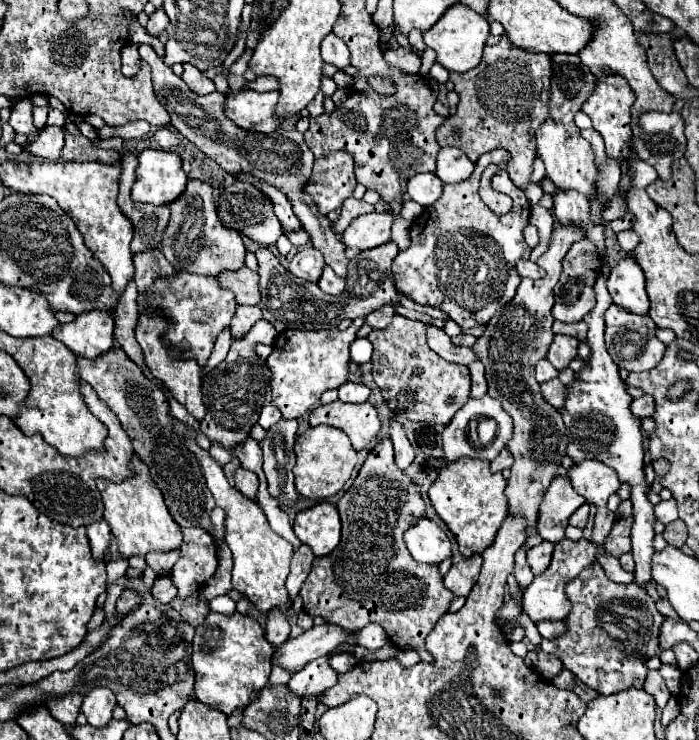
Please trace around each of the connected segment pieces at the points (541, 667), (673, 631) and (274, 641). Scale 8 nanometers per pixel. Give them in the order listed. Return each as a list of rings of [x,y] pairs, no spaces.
[[[538,651],[537,657],[536,671],[546,681],[552,681],[564,667],[556,655],[548,655],[544,651]]]
[[[664,619],[662,627],[660,627],[660,635],[658,635],[658,647],[660,647],[660,651],[672,649],[678,643],[678,623],[680,621]]]
[[[274,611],[270,617],[268,617],[268,623],[266,623],[266,639],[272,647],[278,647],[282,643],[286,643],[290,637],[290,625],[288,625],[288,619],[284,615],[280,615],[280,611]]]

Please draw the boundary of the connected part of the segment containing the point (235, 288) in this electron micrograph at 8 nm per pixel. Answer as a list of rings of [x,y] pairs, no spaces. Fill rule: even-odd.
[[[242,267],[236,273],[224,273],[218,275],[218,281],[224,289],[230,289],[236,295],[236,301],[240,305],[258,305],[260,303],[260,285],[258,285],[258,273],[250,271],[248,267]]]

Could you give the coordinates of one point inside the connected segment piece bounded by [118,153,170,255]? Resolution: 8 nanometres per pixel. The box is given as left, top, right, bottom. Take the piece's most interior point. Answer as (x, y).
(149, 221)

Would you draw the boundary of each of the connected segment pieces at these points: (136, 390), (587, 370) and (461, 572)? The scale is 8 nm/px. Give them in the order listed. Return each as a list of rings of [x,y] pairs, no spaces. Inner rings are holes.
[[[118,347],[98,355],[96,359],[76,357],[78,375],[88,381],[98,397],[114,411],[120,425],[132,439],[132,447],[138,457],[148,465],[154,483],[160,487],[172,519],[180,527],[204,527],[212,531],[210,511],[214,509],[214,497],[206,487],[198,459],[188,451],[184,437],[174,431],[174,421],[168,411],[168,399],[164,391],[150,381],[136,363],[124,355]]]
[[[604,263],[602,273],[594,285],[596,291],[596,305],[594,309],[584,315],[584,321],[588,325],[588,345],[590,345],[590,357],[586,359],[586,365],[582,371],[578,371],[574,377],[576,381],[566,387],[566,399],[564,407],[558,409],[558,413],[564,419],[564,425],[568,429],[568,447],[566,453],[572,461],[584,461],[584,459],[598,459],[600,463],[614,463],[616,471],[620,475],[620,481],[632,481],[636,471],[632,469],[632,463],[642,463],[644,467],[644,439],[640,431],[640,421],[630,413],[632,397],[626,391],[626,383],[618,375],[618,367],[612,363],[610,355],[604,347],[604,311],[610,307],[612,297],[606,289],[610,267]]]
[[[472,555],[470,559],[466,559],[466,563],[456,563],[450,567],[450,571],[444,575],[444,585],[454,593],[454,595],[460,595],[460,597],[466,597],[476,579],[478,579],[478,573],[480,573],[480,563],[482,563],[482,557],[480,555]]]

